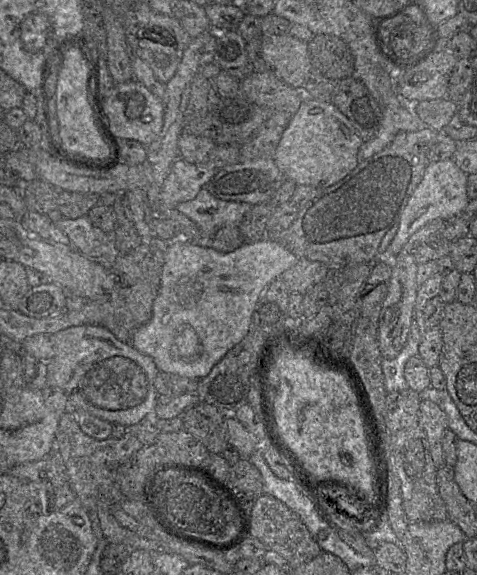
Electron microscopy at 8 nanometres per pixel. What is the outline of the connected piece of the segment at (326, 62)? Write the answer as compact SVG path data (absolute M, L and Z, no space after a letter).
M314 35L308 42L312 68L324 77L342 81L352 77L354 59L348 46L333 35Z

